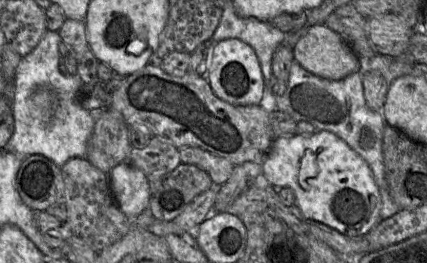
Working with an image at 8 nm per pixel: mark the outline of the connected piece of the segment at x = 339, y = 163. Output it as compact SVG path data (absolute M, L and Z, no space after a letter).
M321 130L317 131L314 134L296 134L293 133L288 136L282 136L276 138L270 148L270 150L266 153L266 156L262 160L261 163L263 177L264 179L272 186L278 186L280 188L289 187L294 191L295 194L295 204L301 212L318 222L321 222L329 227L337 230L339 233L347 236L347 237L356 237L367 234L371 231L371 229L375 226L375 224L380 220L380 210L381 210L381 196L376 185L372 171L367 164L367 162L357 153L355 152L344 140L338 137L336 134L330 131Z

